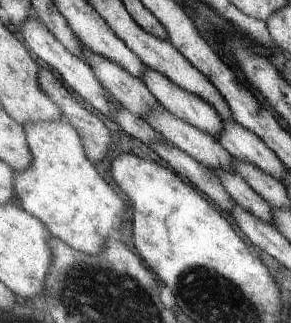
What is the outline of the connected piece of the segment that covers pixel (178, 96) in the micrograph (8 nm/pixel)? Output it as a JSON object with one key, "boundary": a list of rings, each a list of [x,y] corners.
{"boundary":[[[147,68],[140,80],[143,80],[166,111],[200,128],[202,132],[208,132],[216,139],[220,138],[224,123],[208,100],[176,86],[168,76],[156,70]]]}

